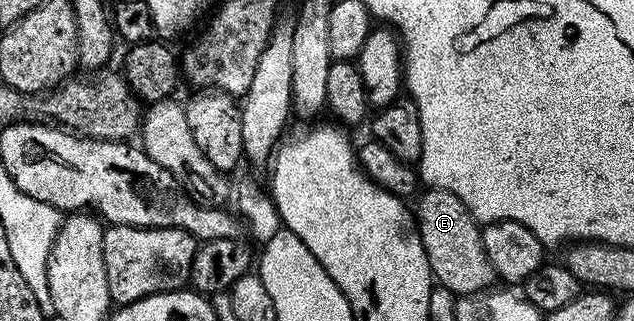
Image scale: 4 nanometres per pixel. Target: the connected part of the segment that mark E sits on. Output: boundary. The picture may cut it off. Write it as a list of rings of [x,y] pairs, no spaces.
[[[431,187],[425,191],[418,196],[417,226],[425,257],[429,257],[434,282],[438,286],[440,283],[445,290],[452,291],[452,296],[455,297],[488,290],[494,284],[491,282],[496,282],[497,276],[486,257],[480,224],[453,193],[440,187]]]

